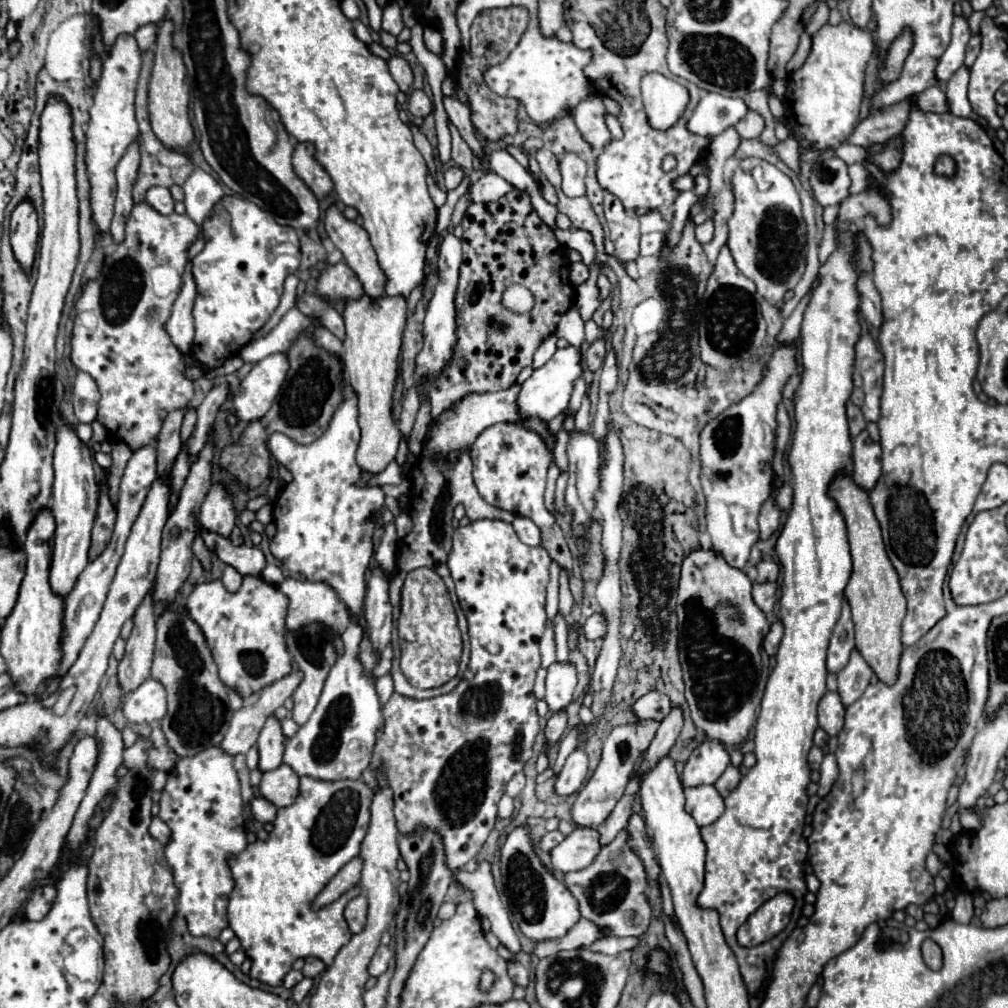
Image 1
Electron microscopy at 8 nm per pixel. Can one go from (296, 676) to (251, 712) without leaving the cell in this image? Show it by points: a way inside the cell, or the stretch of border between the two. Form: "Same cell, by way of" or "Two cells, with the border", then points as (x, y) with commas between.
Same cell, by way of (273, 692)

